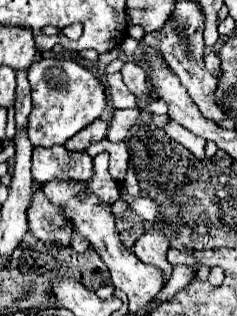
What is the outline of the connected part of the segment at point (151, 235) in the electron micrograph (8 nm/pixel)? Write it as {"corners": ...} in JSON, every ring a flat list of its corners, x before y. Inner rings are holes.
{"corners":[[148,230,144,232,136,242,134,242,134,248,132,252,142,260,142,262,148,262,148,264,156,264,162,272,164,272,164,278,168,280,170,272,172,272,172,264,168,264,168,258,166,258,166,252,168,252,168,238,162,230]]}

